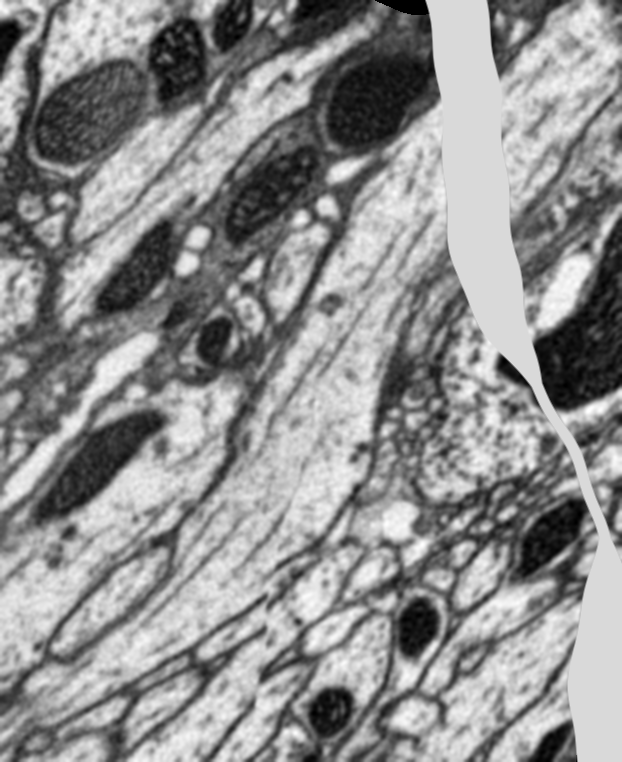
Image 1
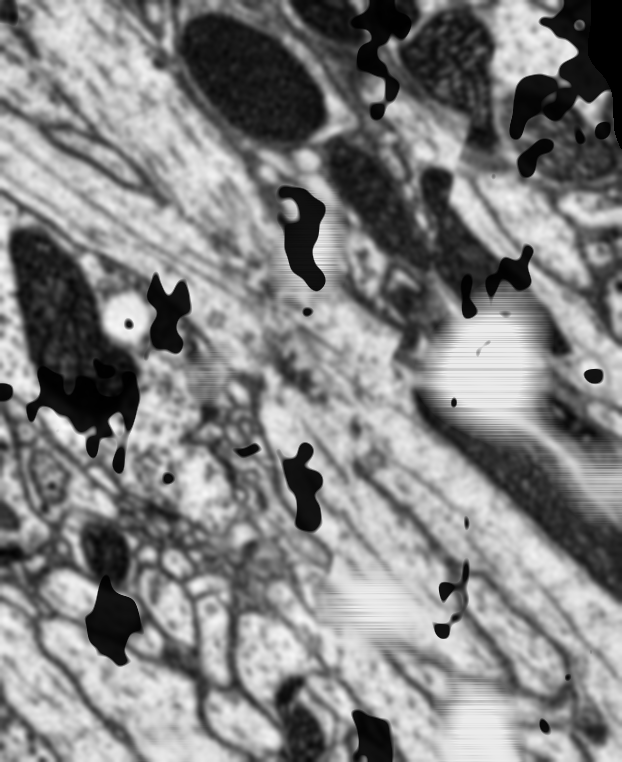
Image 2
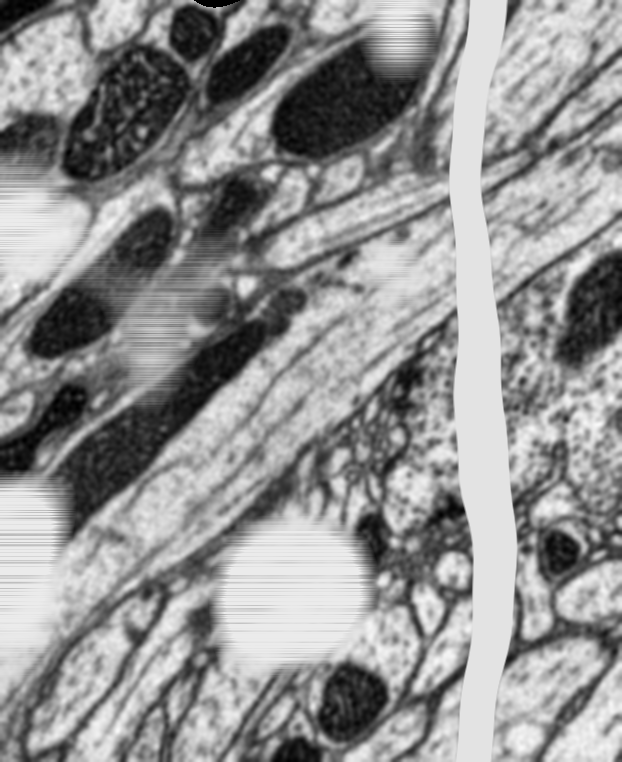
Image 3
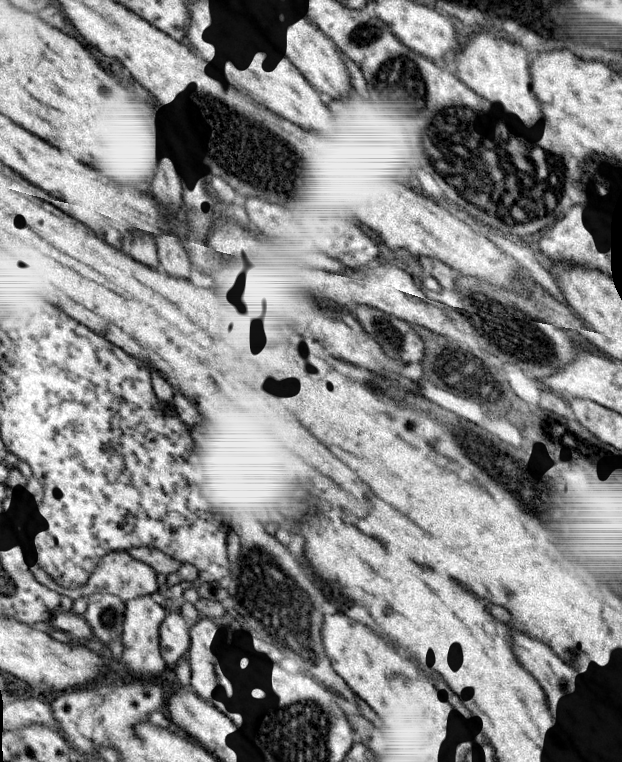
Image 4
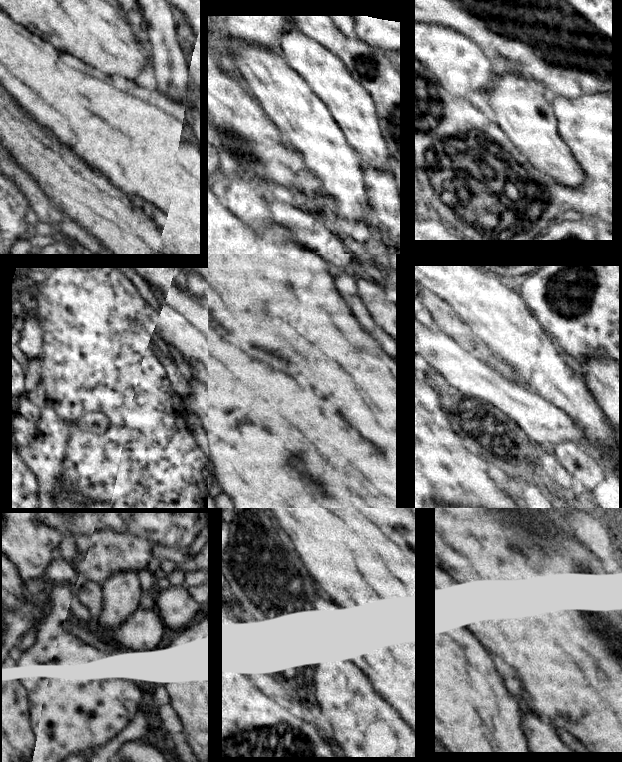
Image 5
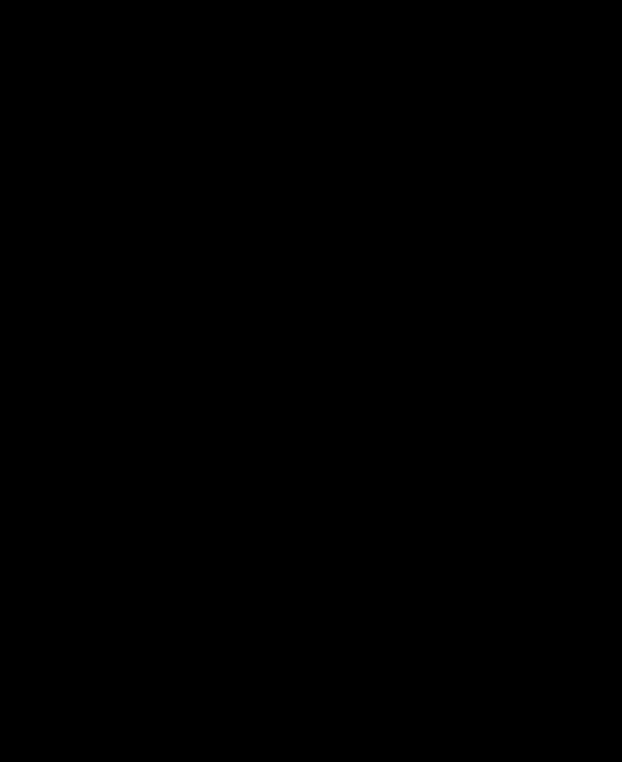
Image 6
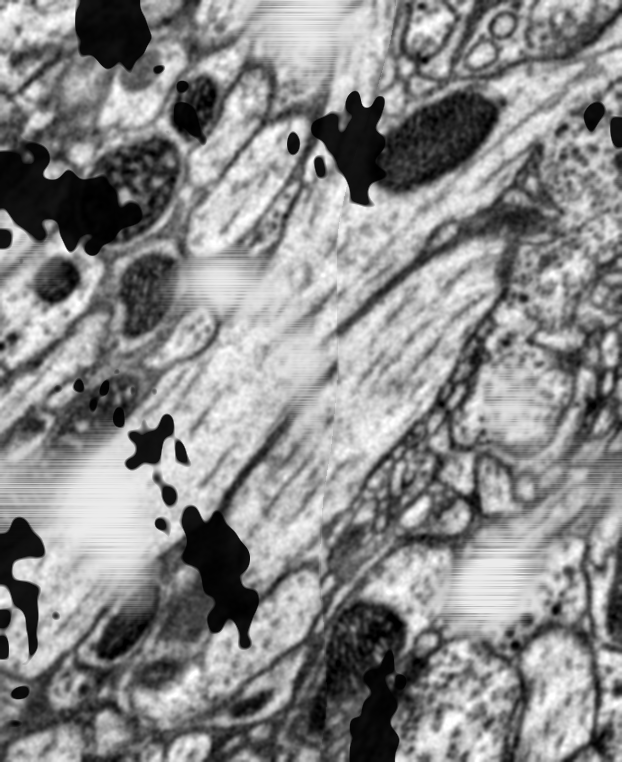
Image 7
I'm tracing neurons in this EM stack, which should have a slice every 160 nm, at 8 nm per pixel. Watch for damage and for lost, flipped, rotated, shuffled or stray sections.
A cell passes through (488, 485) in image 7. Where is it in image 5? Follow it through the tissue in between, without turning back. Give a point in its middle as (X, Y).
(122, 595)

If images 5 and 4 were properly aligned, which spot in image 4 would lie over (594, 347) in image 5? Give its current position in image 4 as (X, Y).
(615, 307)

